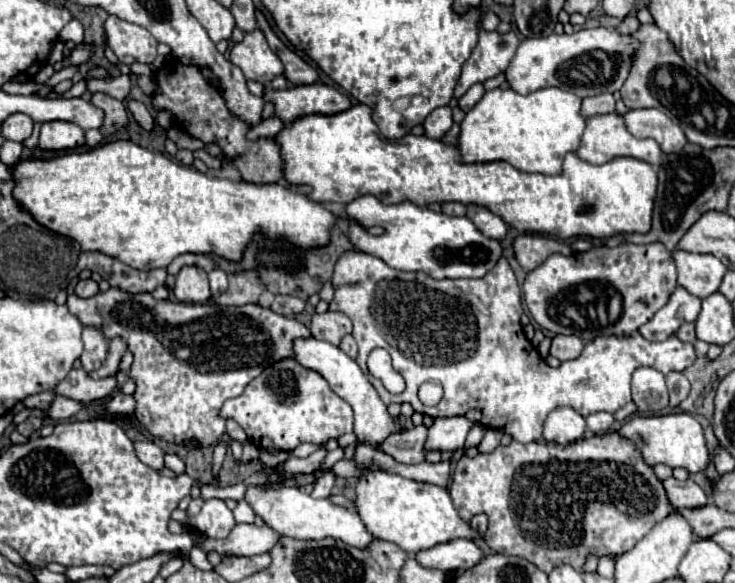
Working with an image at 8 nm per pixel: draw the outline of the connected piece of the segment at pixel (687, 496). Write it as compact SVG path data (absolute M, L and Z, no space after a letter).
M670 476L670 478L662 480L662 486L668 492L670 504L674 508L696 508L696 506L704 506L704 504L710 502L710 498L704 492L704 488L700 488L692 480L680 482L680 480Z

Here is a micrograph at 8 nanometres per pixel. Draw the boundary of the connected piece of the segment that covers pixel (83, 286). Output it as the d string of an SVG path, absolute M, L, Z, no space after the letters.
M88 278L88 280L80 280L80 282L76 284L74 292L76 292L76 296L80 296L80 298L92 298L92 296L96 296L96 294L100 292L100 288L98 288L98 284L96 284L92 278Z

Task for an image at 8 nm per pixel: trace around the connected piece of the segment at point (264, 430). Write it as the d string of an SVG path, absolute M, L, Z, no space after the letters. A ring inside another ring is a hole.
M280 360L272 366L268 366L258 378L254 378L246 390L232 400L226 400L222 410L222 418L234 418L244 432L248 434L248 440L256 444L258 448L278 448L278 450L294 450L302 442L314 442L314 444L324 444L330 438L338 438L346 432L352 432L352 408L338 398L328 382L314 370L308 370L300 366L296 360Z

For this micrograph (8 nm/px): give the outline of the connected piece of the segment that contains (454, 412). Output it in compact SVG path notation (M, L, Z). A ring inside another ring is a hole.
M344 252L336 266L334 266L334 300L330 302L330 310L344 312L352 324L352 336L358 342L358 356L356 364L362 368L362 372L368 376L376 392L380 394L384 404L392 402L408 402L412 408L420 414L428 414L432 418L438 416L462 416L470 408L482 410L482 426L486 428L500 428L502 432L510 434L516 442L536 442L542 438L542 424L550 410L558 406L570 406L582 416L588 416L592 412L610 412L614 414L618 408L626 406L632 401L630 376L640 366L656 366L662 374L668 374L672 370L686 370L694 364L696 350L690 342L680 342L676 336L670 336L662 342L648 342L638 332L634 332L630 338L618 338L618 336L598 336L592 342L588 342L582 350L582 354L574 360L562 362L558 368L550 368L538 350L530 344L530 340L524 336L524 330L520 326L522 316L522 300L520 300L520 286L516 282L516 276L508 264L508 260L502 256L494 270L478 280L434 280L424 272L400 272L384 264L380 258L362 254L362 252ZM374 348L384 348L390 352L394 368L404 376L406 390L402 394L390 394L384 390L382 382L374 378L366 368L366 358ZM436 378L442 388L444 396L440 404L436 406L424 406L418 400L418 388L424 380Z

